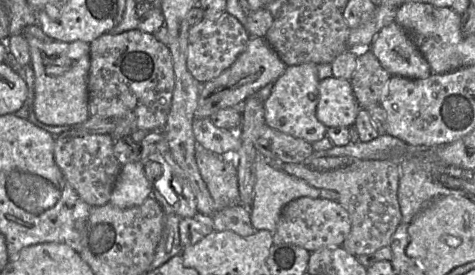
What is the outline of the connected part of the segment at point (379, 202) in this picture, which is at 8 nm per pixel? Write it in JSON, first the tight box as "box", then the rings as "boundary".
{"box":[271,160,401,257],"boundary":[[[357,160],[348,166],[327,171],[316,171],[297,163],[279,162],[271,165],[318,189],[330,189],[339,194],[338,202],[351,219],[351,231],[342,244],[348,253],[358,257],[390,247],[392,236],[401,223],[398,160]]]}

